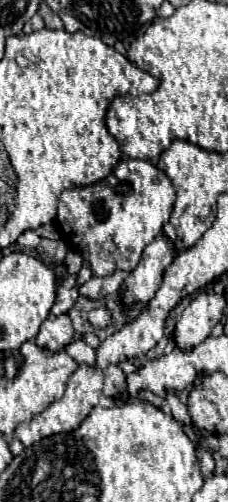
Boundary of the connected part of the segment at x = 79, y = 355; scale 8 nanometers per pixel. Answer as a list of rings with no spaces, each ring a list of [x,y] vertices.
[[[77,339],[77,341],[73,341],[71,345],[67,345],[65,347],[65,353],[67,355],[71,355],[77,363],[91,363],[91,361],[95,361],[95,349],[93,347],[89,347],[85,341],[81,341],[81,339]]]

